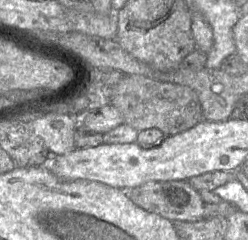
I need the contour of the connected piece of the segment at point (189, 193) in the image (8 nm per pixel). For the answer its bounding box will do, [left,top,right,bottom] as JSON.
[127,180,204,221]

